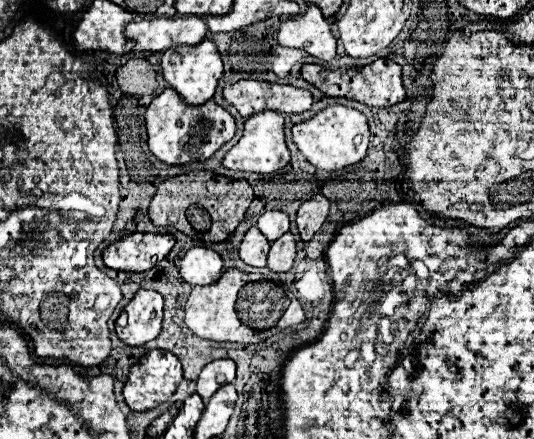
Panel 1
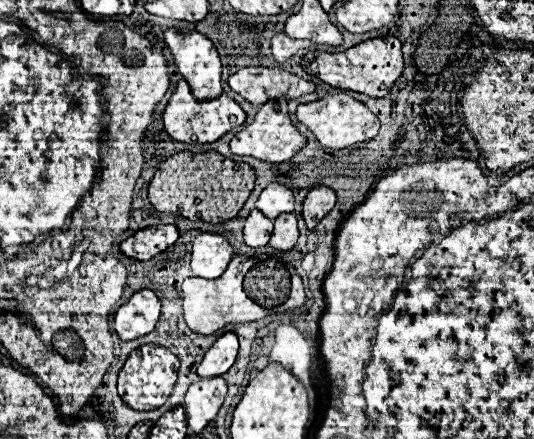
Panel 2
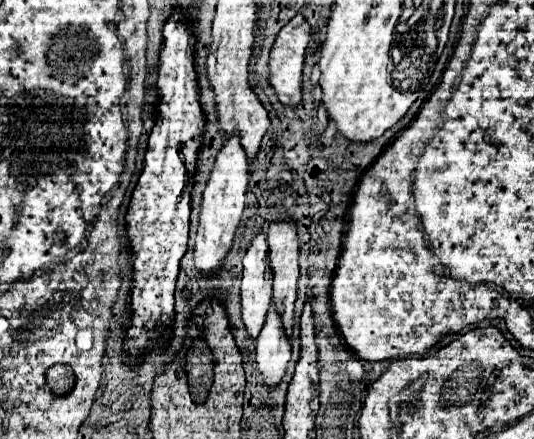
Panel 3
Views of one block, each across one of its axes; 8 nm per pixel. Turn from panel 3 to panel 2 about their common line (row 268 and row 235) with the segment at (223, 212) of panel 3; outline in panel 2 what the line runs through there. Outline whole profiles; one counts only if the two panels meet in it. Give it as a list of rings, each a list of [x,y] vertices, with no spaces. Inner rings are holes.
[[[204,232],[196,236],[192,242],[192,260],[190,260],[192,274],[206,280],[220,278],[232,256],[234,256],[232,246],[222,236]]]

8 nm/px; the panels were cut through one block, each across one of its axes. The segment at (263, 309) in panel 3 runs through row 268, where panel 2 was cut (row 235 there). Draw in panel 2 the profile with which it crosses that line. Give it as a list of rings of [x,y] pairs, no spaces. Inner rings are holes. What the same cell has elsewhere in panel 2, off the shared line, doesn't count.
[[[252,210],[244,224],[244,244],[250,248],[262,248],[272,236],[272,220],[266,218],[260,210]]]

